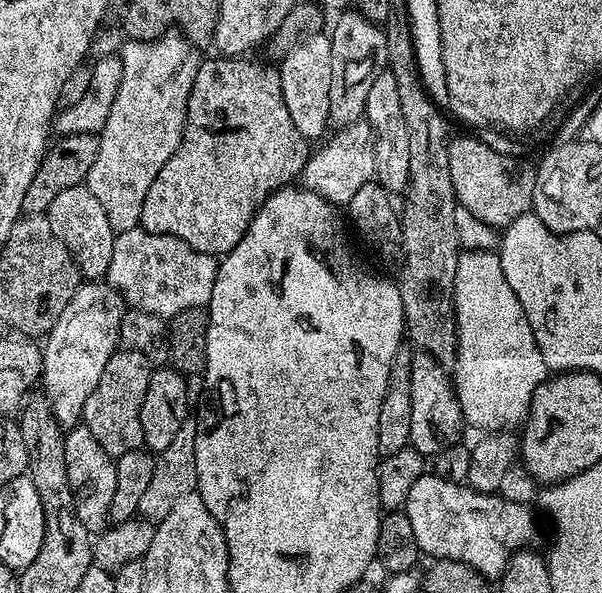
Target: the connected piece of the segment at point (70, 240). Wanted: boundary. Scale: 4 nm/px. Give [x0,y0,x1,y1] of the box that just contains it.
[46,185,116,280]

